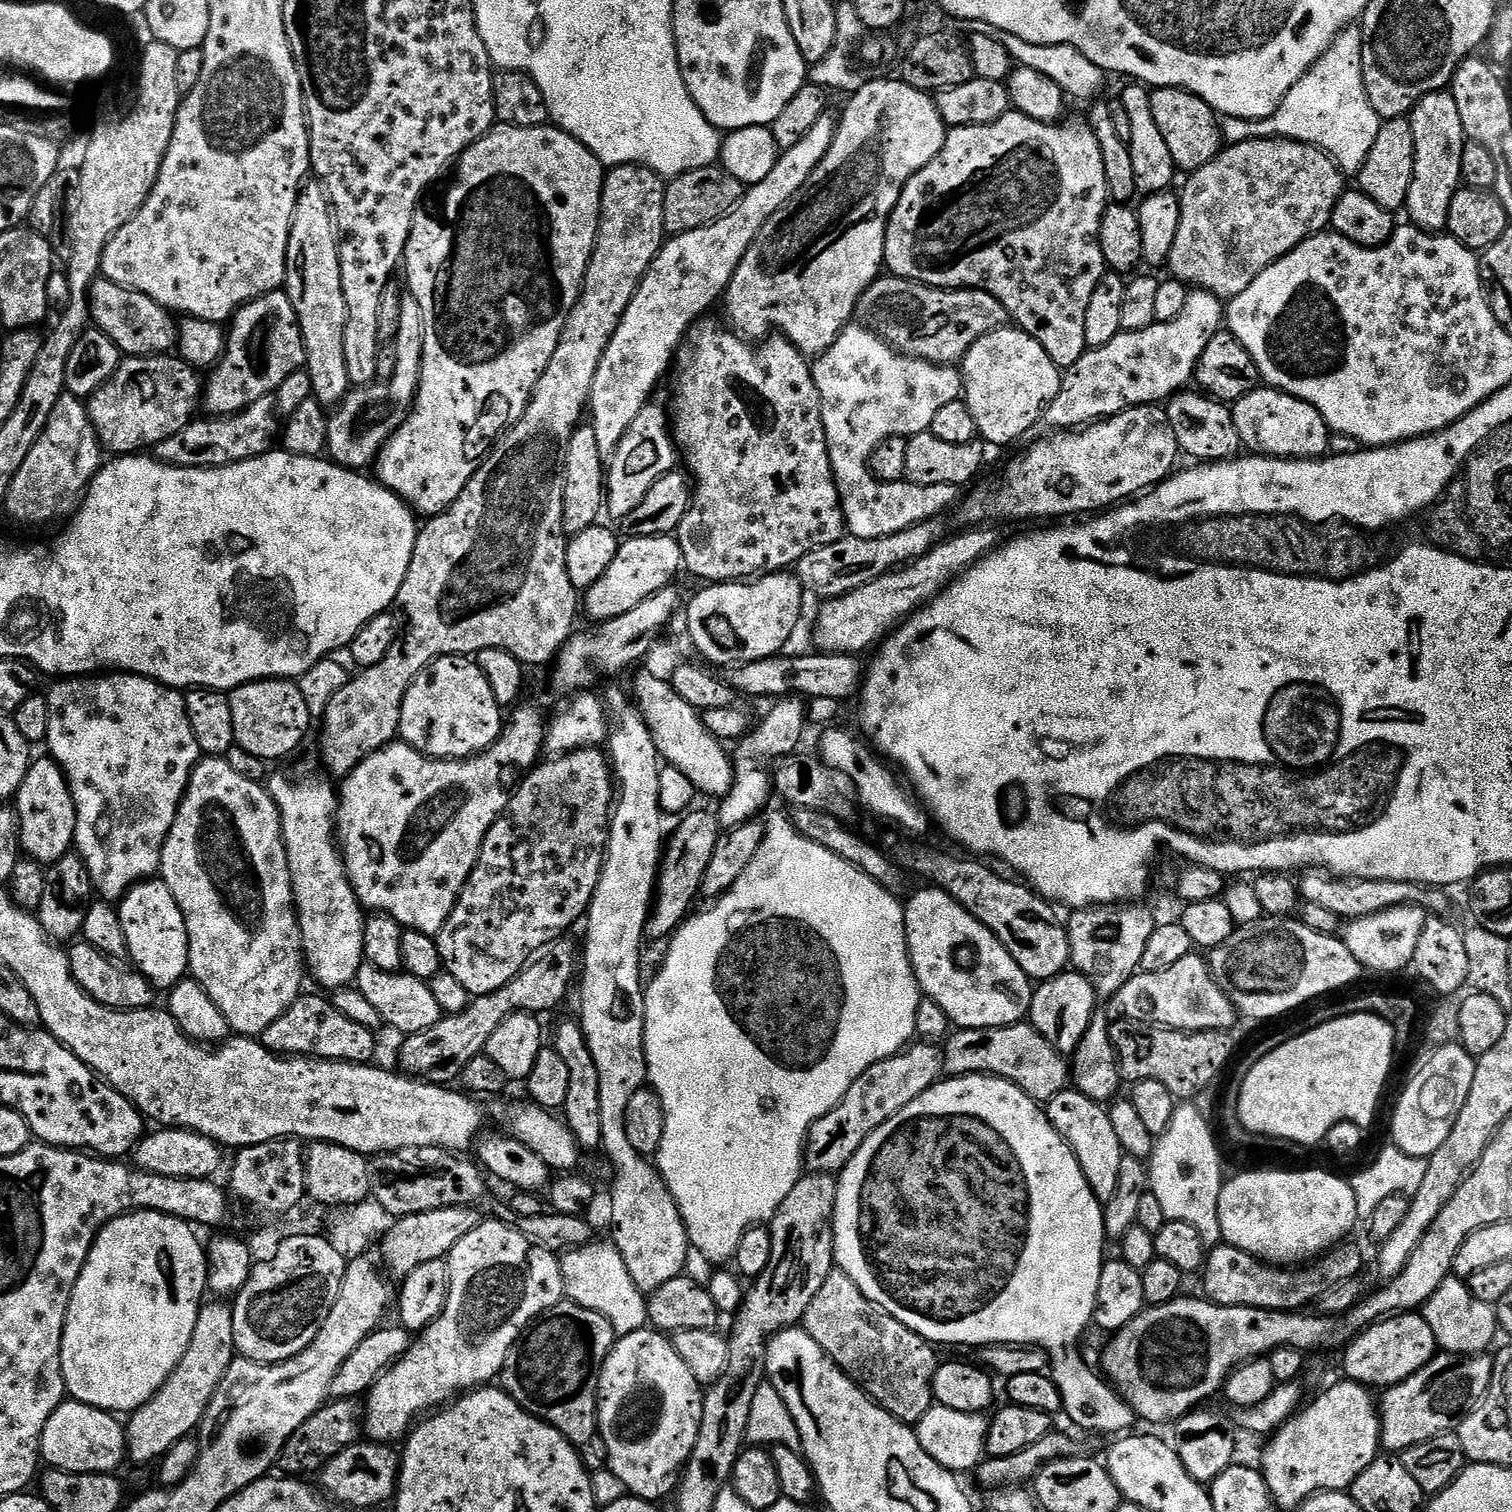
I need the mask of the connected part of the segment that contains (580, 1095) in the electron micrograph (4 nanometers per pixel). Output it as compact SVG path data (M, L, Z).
M579 1019L564 1020L556 1028L556 1033L551 1033L551 1047L556 1049L558 1054L562 1054L562 1062L566 1062L567 1069L570 1070L570 1086L566 1093L566 1102L562 1109L562 1119L574 1134L574 1138L580 1143L581 1149L599 1149L602 1145L602 1105L598 1099L598 1066L594 1066L594 1057L590 1055L590 1046L586 1046L586 1034L580 1029Z

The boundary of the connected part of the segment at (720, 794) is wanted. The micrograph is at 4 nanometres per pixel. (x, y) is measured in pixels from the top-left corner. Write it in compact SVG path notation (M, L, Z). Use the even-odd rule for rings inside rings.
M640 672L632 680L631 695L638 705L640 717L654 738L654 746L660 752L665 765L682 770L686 778L703 796L723 798L732 785L733 757L725 745L710 730L706 730L703 715L692 708L672 689L671 683L652 672ZM636 695L636 696L635 696Z

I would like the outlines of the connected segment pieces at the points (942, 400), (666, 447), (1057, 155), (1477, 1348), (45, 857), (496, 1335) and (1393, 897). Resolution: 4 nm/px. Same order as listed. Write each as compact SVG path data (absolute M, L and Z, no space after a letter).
M850 322L838 334L838 338L834 338L831 346L825 350L820 356L815 357L812 364L812 377L816 383L818 390L818 398L820 399L820 421L824 427L826 434L826 442L828 443L828 453L830 454L830 462L832 463L832 473L836 479L836 489L840 492L840 509L844 512L844 527L847 535L857 536L858 538L882 538L890 534L898 534L900 530L906 530L915 524L921 524L927 520L934 520L943 517L944 511L948 507L955 505L958 500L957 485L943 484L942 486L918 486L917 484L910 484L901 482L898 484L891 484L890 482L882 482L878 478L874 478L874 474L868 468L868 459L870 454L874 454L874 450L878 446L878 442L882 442L891 436L916 436L919 432L927 432L931 429L934 418L938 415L938 410L942 410L942 406L947 406L950 402L961 399L964 391L964 378L961 369L956 366L949 366L947 364L932 364L929 360L920 360L917 356L905 356L903 352L898 352L891 348L882 337L871 332L859 322Z
M649 402L638 414L638 418L634 418L630 430L626 430L622 442L612 453L610 463L607 465L607 515L612 515L616 522L623 521L624 516L630 514L630 510L634 510L634 506L638 506L638 502L642 502L642 498L646 498L646 490L650 490L650 486L654 486L654 482L658 482L658 478L662 478L667 472L673 471L677 467L676 460L678 464L678 449L670 435L669 417L667 415L664 417L663 410L656 405L656 402Z
M1009 110L993 124L967 124L948 128L942 150L938 150L936 157L926 166L922 166L922 170L918 170L918 174L914 174L910 182L904 184L894 210L888 215L884 243L884 264L891 275L900 276L903 280L916 280L919 284L928 284L931 288L977 288L990 293L994 298L998 298L998 302L1002 302L1015 327L1033 336L1061 370L1074 366L1074 362L1078 362L1078 358L1082 358L1082 354L1089 349L1086 342L1086 306L1090 306L1090 294L1094 294L1094 286L1098 286L1106 271L1100 245L1100 223L1102 214L1110 203L1106 169L1102 167L1102 152L1098 140L1094 138L1087 123L1064 123L1043 124L1026 114Z
M1450 1278L1434 1290L1434 1294L1422 1309L1424 1320L1434 1330L1437 1345L1443 1351L1454 1352L1457 1356L1475 1356L1489 1351L1492 1339L1498 1333L1496 1309L1486 1302L1478 1302L1468 1288L1467 1283L1460 1278Z
M51 758L33 759L28 765L28 773L14 797L14 811L20 821L20 846L25 857L41 866L53 864L73 847L76 838L76 807L68 789L68 780L60 765Z
M485 1219L446 1257L450 1290L440 1317L413 1339L403 1358L385 1370L366 1393L368 1408L362 1412L362 1428L372 1442L393 1442L413 1427L419 1412L431 1413L475 1389L491 1385L504 1371L504 1363L524 1329L532 1321L565 1299L563 1272L557 1253L534 1246L511 1223Z
M1308 870L1298 880L1299 899L1304 904L1323 906L1325 910L1331 910L1341 921L1347 922L1366 918L1370 914L1382 914L1382 910L1390 910L1394 906L1406 906L1417 904L1429 914L1447 913L1447 891L1436 886L1411 884L1410 882L1394 882L1393 880L1353 880L1332 875L1323 870Z

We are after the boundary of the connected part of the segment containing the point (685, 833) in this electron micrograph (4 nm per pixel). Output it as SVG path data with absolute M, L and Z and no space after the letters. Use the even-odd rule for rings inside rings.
M692 810L683 817L684 820L676 828L676 833L671 833L670 839L666 844L666 851L662 856L660 866L660 875L656 885L656 894L651 912L648 914L648 926L646 936L649 941L660 940L671 937L672 933L688 919L693 911L692 903L698 900L700 896L700 887L702 886L702 874L706 874L706 865L710 863L710 854L714 854L714 846L718 842L722 831L720 821L715 815L708 812L696 812Z

